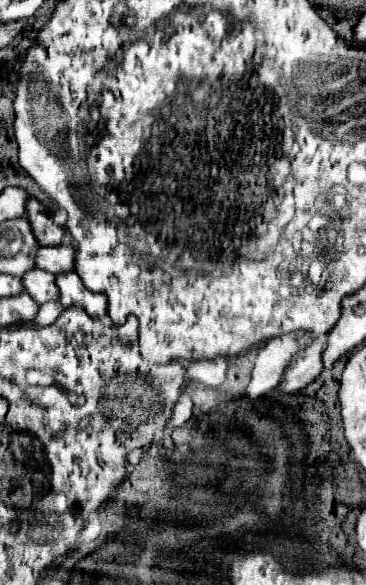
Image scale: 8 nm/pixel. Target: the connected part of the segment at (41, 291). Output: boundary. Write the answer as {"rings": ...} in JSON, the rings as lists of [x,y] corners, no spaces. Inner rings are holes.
{"rings":[[[34,268],[28,274],[24,274],[22,284],[24,284],[26,292],[38,304],[44,304],[44,302],[50,302],[50,300],[56,302],[56,294],[60,292],[60,290],[56,290],[56,276],[48,274],[48,272],[40,270],[40,268]]]}

